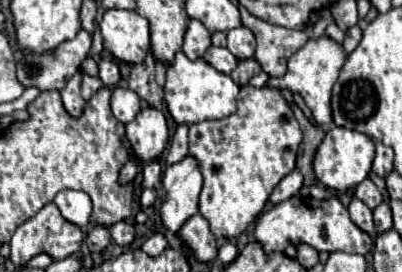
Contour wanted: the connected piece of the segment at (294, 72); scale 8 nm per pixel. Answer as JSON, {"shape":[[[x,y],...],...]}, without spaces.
{"shape":[[[320,37],[318,41],[308,41],[302,49],[298,49],[288,59],[288,73],[282,79],[270,78],[267,86],[288,89],[294,93],[300,93],[304,97],[304,103],[308,105],[314,120],[319,126],[332,122],[331,94],[332,87],[338,79],[338,71],[342,69],[342,63],[346,61],[346,53],[342,45],[334,43],[328,37]]]}

